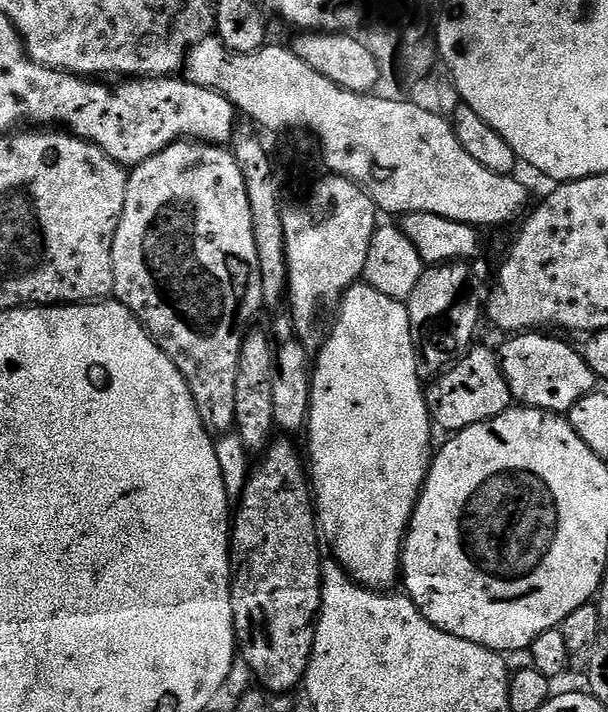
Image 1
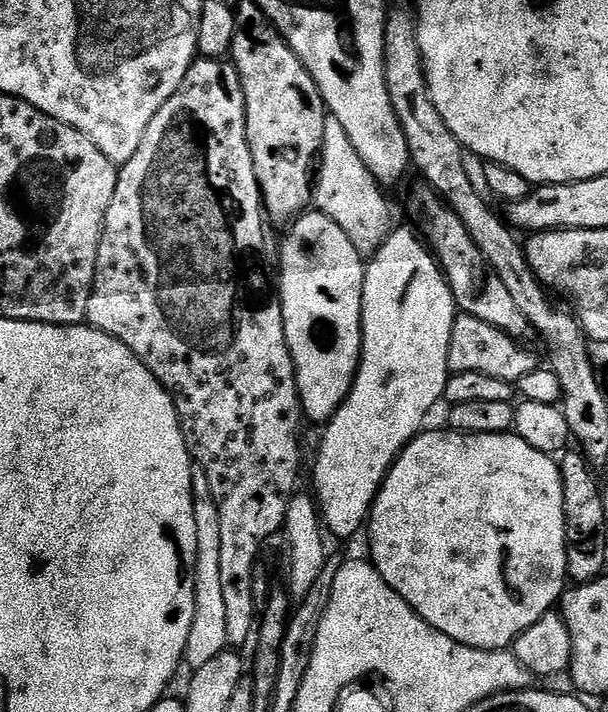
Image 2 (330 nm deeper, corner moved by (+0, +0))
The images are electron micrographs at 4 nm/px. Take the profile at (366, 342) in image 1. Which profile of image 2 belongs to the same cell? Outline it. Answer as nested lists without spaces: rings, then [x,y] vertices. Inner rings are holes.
[[[308,210],[303,213],[287,229],[288,237],[284,240],[284,245],[280,248],[280,284],[278,280],[278,295],[280,303],[284,306],[284,329],[286,330],[286,342],[292,355],[292,361],[296,367],[296,391],[300,397],[300,407],[303,415],[312,420],[327,422],[332,419],[332,415],[340,409],[340,403],[348,397],[348,391],[356,381],[356,371],[360,369],[360,354],[364,346],[364,327],[362,326],[362,294],[364,293],[364,270],[366,267],[365,257],[361,256],[360,251],[346,238],[342,226],[334,222],[329,216],[325,216],[319,210]]]

